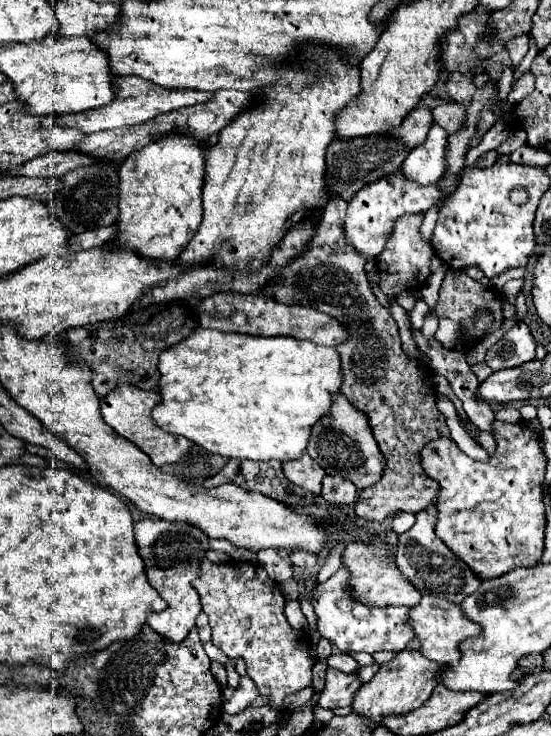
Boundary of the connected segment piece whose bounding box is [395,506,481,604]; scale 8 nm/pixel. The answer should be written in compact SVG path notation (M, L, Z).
M429 506L415 514L415 524L399 534L397 548L395 548L395 562L401 574L421 592L421 594L433 594L439 598L445 598L449 602L461 604L463 598L473 594L479 588L479 578L469 570L465 562L461 562L435 534L437 524L437 508Z

